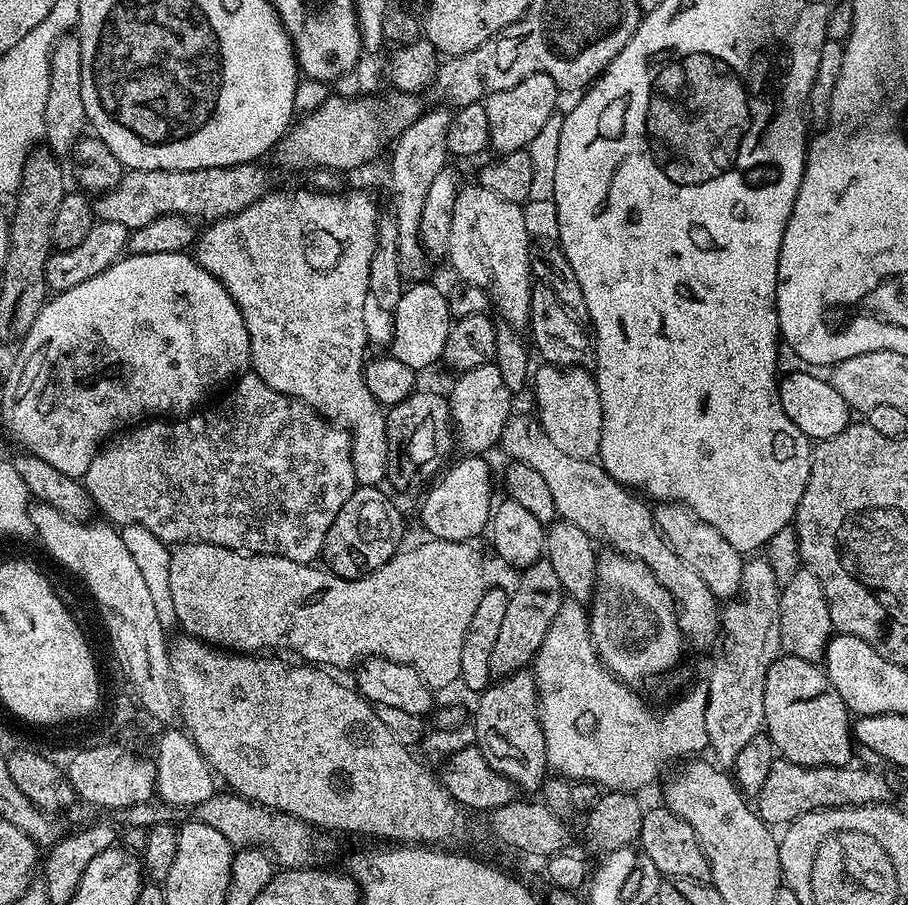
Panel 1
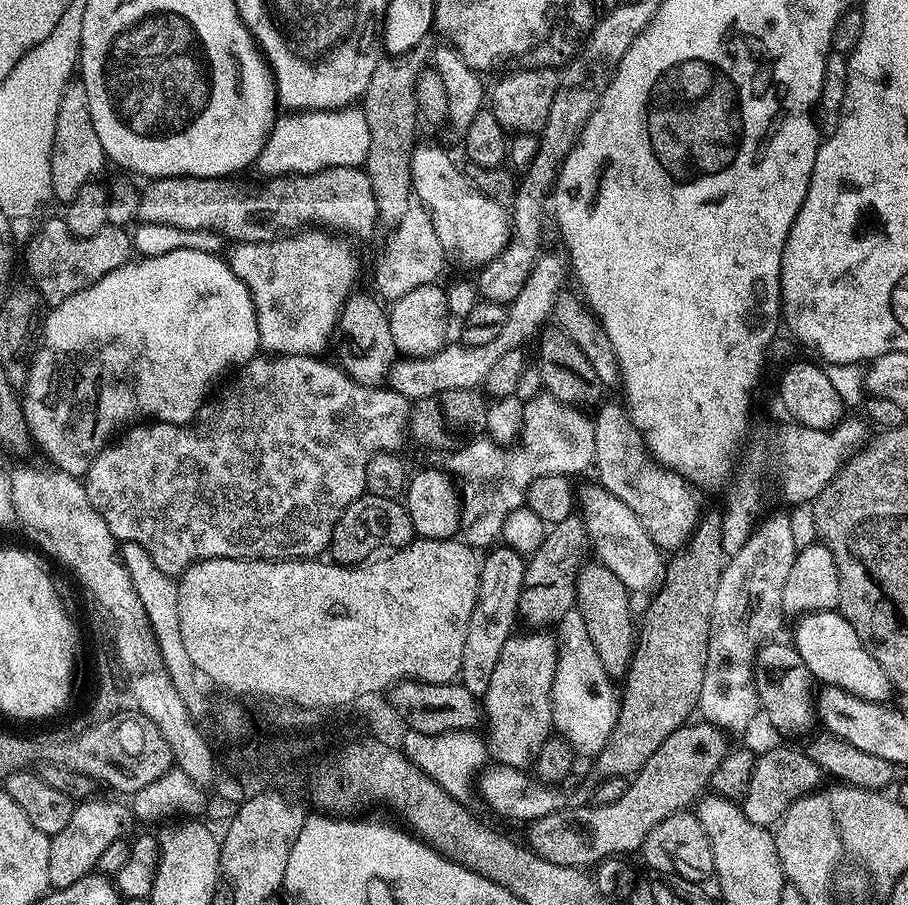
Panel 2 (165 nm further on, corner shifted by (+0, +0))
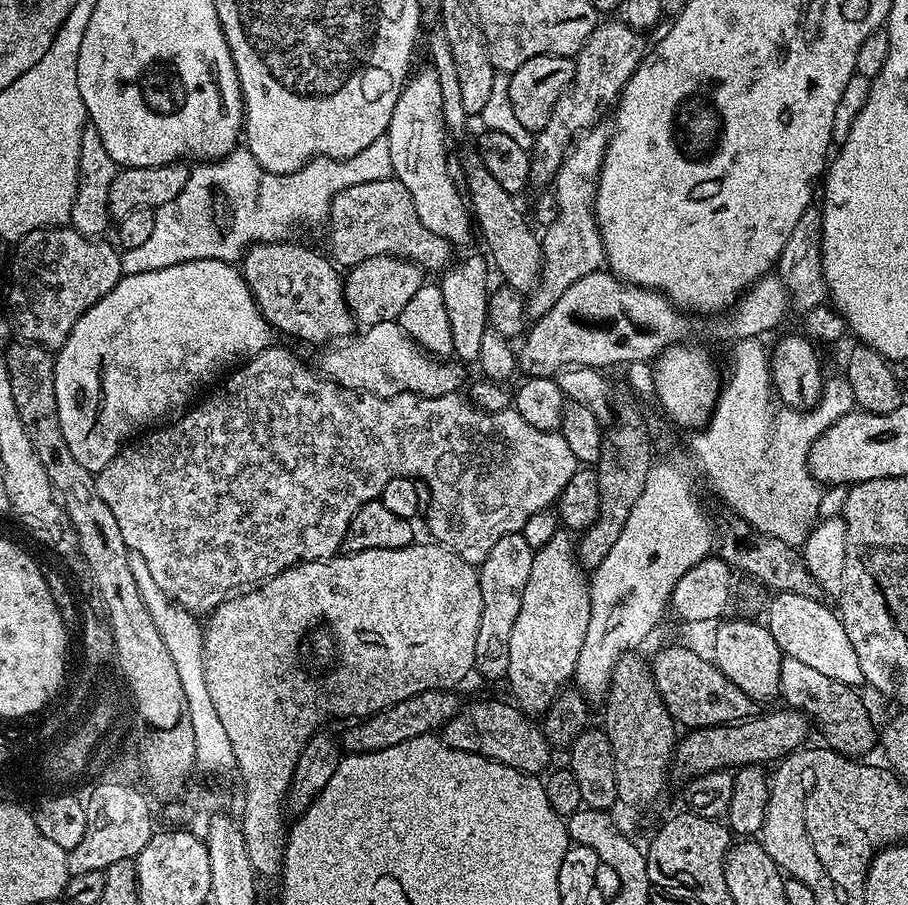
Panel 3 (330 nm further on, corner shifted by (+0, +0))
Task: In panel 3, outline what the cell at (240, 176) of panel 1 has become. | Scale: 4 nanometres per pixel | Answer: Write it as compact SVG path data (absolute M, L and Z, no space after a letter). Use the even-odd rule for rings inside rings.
M395 178L362 182L342 190L332 200L327 228L327 251L340 266L355 266L375 256L390 255L413 261L425 273L439 273L449 267L448 259L454 252L453 245L446 238L438 238L434 230L426 230L426 226L422 226L418 210L414 210L414 198L410 198L410 190Z

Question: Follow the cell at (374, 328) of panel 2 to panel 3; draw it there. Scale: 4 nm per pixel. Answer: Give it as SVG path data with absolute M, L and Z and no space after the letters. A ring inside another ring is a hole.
M257 242L242 257L243 278L264 319L277 333L292 331L298 339L319 346L351 337L354 317L344 300L344 280L336 273L337 265L323 251L311 252L292 243Z

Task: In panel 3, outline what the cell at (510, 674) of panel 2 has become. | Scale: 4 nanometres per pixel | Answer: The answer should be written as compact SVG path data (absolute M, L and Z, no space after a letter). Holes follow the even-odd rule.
M559 530L544 546L532 553L530 578L526 578L526 590L522 590L522 606L518 606L518 619L510 633L510 662L506 677L508 688L512 691L511 699L525 714L547 712L552 701L561 695L562 686L567 685L576 675L578 653L582 650L586 626L590 624L590 580L577 552L578 544L573 533Z

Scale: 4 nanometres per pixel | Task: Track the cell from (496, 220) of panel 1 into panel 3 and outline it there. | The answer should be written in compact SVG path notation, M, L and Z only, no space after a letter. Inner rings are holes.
M431 66L425 67L425 72L420 72L411 77L405 84L398 102L394 106L394 114L388 123L387 138L390 142L390 162L395 179L410 190L410 198L414 198L414 210L418 210L418 218L426 230L434 230L438 238L446 238L453 246L464 244L474 236L474 217L466 203L465 197L456 189L452 176L448 173L448 152L444 149L446 131L442 114L442 93L438 82L438 74Z

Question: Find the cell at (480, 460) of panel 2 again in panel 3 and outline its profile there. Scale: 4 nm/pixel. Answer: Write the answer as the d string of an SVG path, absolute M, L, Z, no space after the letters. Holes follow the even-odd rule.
M270 346L262 350L243 366L237 367L231 373L233 376L217 392L209 391L175 422L157 427L121 448L118 455L96 476L98 494L102 502L110 506L110 514L114 514L118 530L122 530L122 538L128 551L142 554L154 582L158 582L158 586L166 590L168 597L177 600L187 612L211 613L213 608L233 594L249 586L259 585L296 564L305 564L308 560L329 560L337 555L350 526L350 518L354 518L354 514L363 504L379 500L386 482L390 482L390 478L395 476L411 476L421 481L424 479L428 483L428 488L432 491L432 505L429 508L427 505L426 516L428 512L431 539L451 552L456 552L458 558L473 566L482 563L486 554L494 550L494 542L498 542L498 538L521 531L531 515L555 505L566 482L574 478L578 465L570 446L566 446L566 438L559 431L547 432L530 426L530 422L526 422L526 418L522 418L515 410L482 415L481 409L473 406L465 397L464 401L460 394L415 396L407 392L397 396L375 396L369 392L359 392L353 388L344 388L341 384L333 384L315 371L308 372L307 366L298 357L276 347Z

